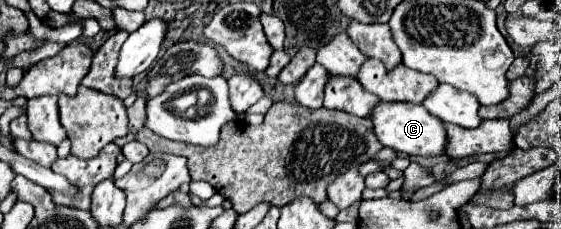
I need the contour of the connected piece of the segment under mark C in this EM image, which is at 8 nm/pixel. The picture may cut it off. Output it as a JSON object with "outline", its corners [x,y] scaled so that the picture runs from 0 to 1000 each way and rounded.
{"outline":[[[676,441],[658,502],[665,572],[679,633],[725,677],[786,677],[793,659],[793,563],[786,520],[740,450],[683,450]]]}

